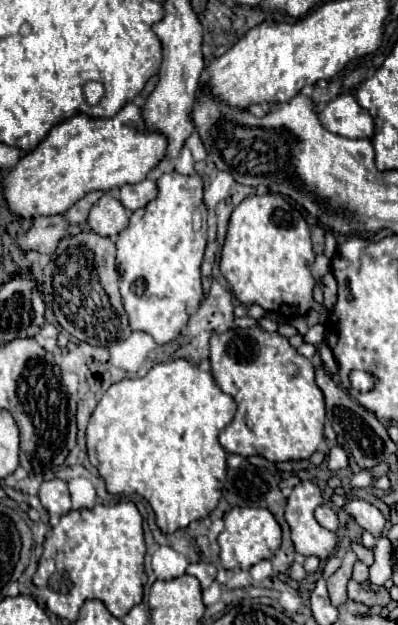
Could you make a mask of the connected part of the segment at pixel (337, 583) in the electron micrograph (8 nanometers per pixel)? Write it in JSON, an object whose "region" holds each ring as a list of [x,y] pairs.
{"region":[[[348,551],[342,557],[342,565],[338,567],[338,571],[328,579],[328,593],[330,593],[330,599],[332,599],[334,607],[344,605],[344,601],[348,599],[348,595],[346,595],[346,583],[352,577],[352,565],[354,565],[354,561],[356,561],[356,553]]]}

